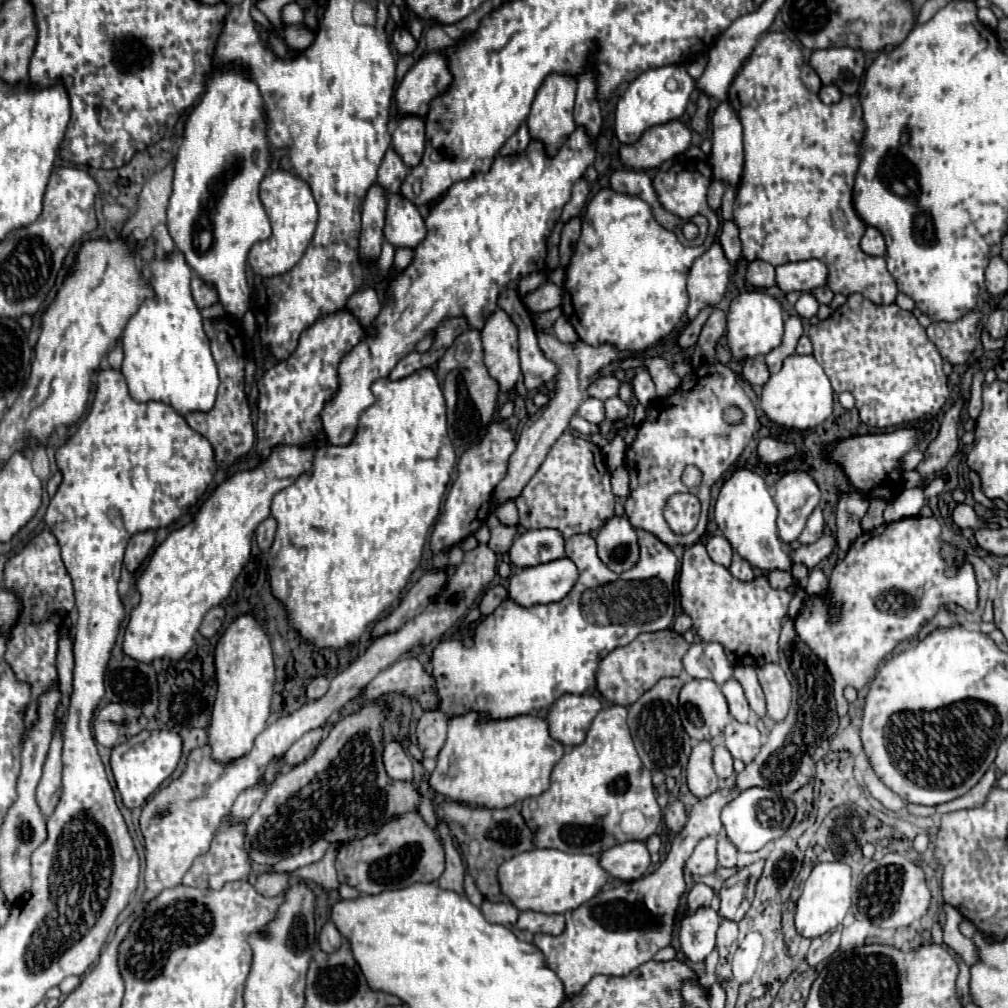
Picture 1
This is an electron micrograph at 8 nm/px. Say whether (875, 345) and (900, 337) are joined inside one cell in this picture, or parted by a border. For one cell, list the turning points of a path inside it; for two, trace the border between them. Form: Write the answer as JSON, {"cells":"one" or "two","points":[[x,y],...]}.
{"cells":"one","points":[[882,338]]}

